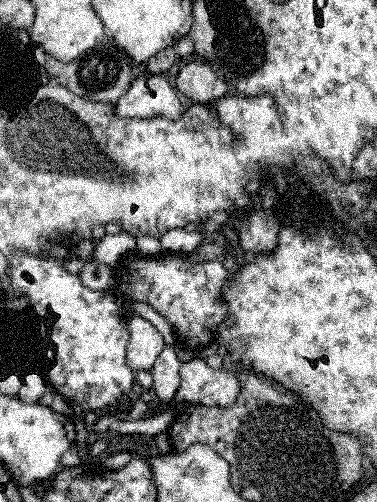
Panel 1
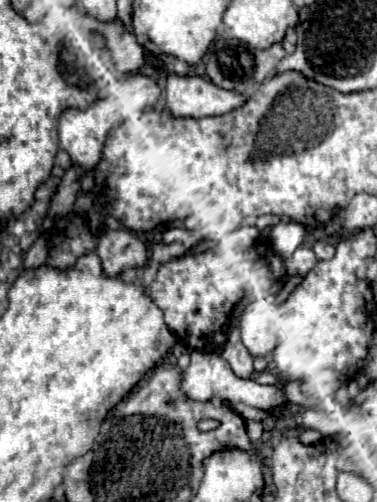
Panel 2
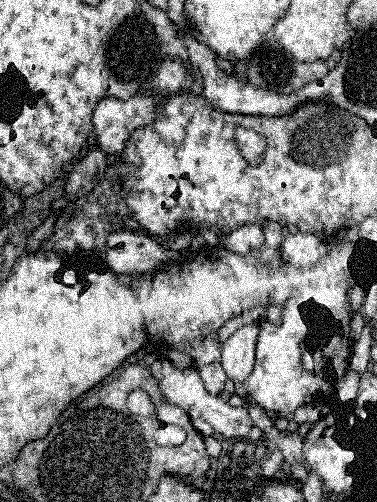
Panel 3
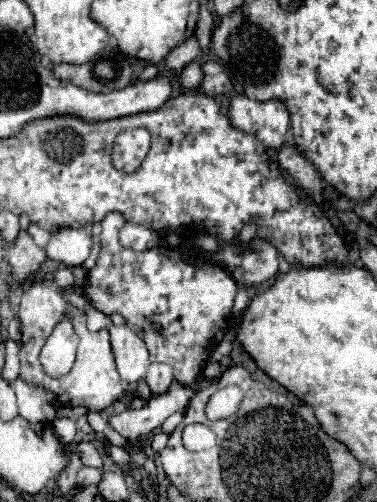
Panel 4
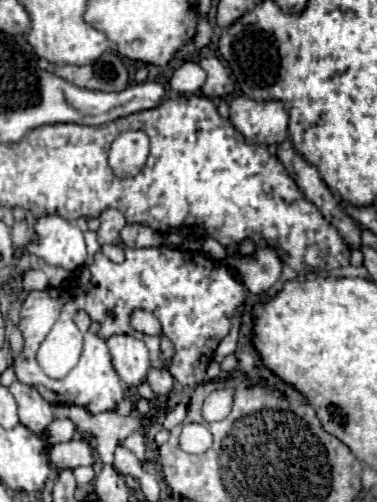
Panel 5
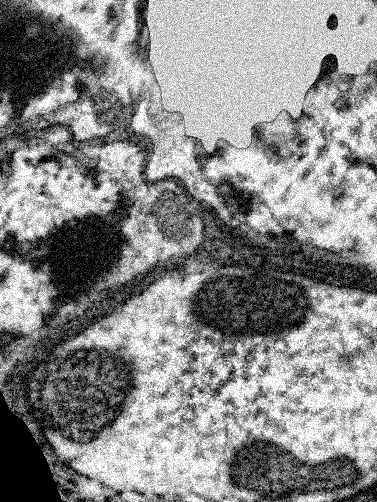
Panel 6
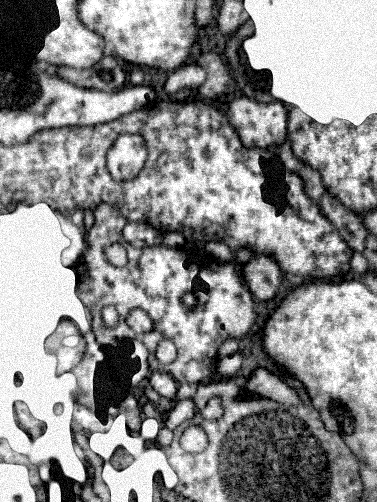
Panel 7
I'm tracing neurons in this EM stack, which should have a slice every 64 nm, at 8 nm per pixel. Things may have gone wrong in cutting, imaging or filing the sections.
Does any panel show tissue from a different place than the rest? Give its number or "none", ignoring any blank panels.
6

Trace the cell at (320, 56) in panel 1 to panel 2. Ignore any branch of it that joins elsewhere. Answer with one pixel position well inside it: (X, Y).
(0, 84)

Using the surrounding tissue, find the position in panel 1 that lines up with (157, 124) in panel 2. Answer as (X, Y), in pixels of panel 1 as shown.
(186, 115)

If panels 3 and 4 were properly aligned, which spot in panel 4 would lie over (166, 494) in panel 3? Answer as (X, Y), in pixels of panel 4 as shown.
(204, 493)

